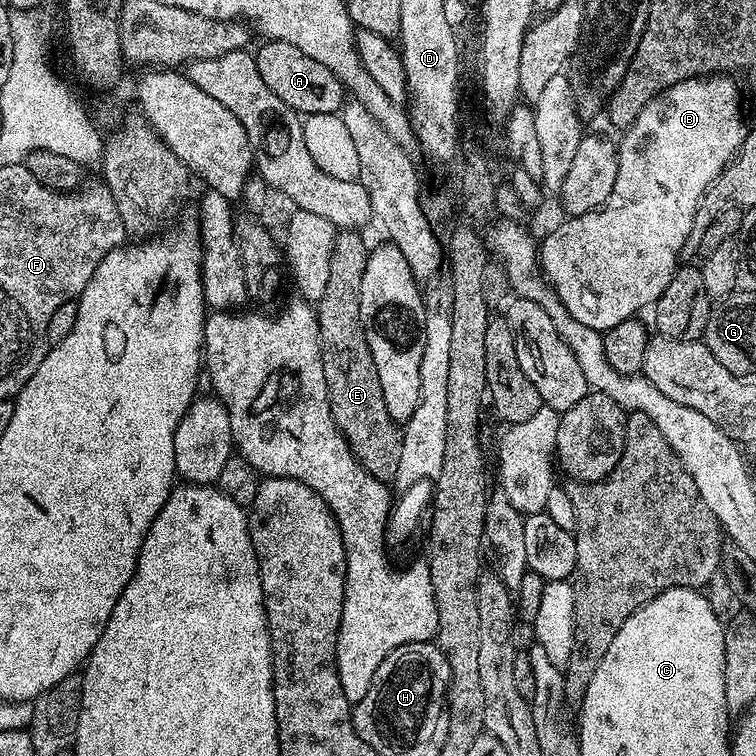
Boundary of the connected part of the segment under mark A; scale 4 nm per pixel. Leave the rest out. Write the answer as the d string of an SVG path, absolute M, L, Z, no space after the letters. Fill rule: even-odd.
M264 40L260 49L255 49L256 66L258 74L262 76L262 82L286 102L298 114L305 117L314 114L339 113L346 103L344 84L322 62L314 62L310 54L302 54L298 46L290 46L290 42L278 42L277 40Z

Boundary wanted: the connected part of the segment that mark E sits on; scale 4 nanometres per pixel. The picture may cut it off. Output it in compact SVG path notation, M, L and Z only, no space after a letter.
M344 230L332 241L330 278L326 281L326 291L315 305L316 321L320 327L320 353L330 410L338 430L364 469L374 474L374 478L392 482L398 474L402 432L397 421L392 420L386 410L382 382L378 382L378 370L374 366L374 358L370 354L370 346L360 321L362 270L366 270L370 251L369 245L364 245L360 236L363 235L359 231Z

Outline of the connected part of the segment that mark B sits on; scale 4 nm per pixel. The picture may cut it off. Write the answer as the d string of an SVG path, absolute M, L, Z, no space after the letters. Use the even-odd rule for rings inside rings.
M717 74L714 76L695 76L689 80L678 82L670 86L664 92L659 92L645 108L640 111L638 118L623 133L624 141L618 144L618 176L614 182L614 190L610 190L610 198L599 210L589 210L581 216L568 216L564 221L538 244L538 264L542 269L543 279L549 288L560 297L562 306L571 314L575 320L582 322L582 326L590 326L601 334L608 332L618 322L631 320L644 307L655 305L656 299L670 286L670 278L675 274L678 267L676 259L684 248L684 243L689 243L692 234L692 223L694 214L706 194L706 190L722 174L722 170L735 156L736 151L742 146L744 135L748 133L749 125L744 124L744 112L740 109L740 88L735 84L733 77L728 74Z

